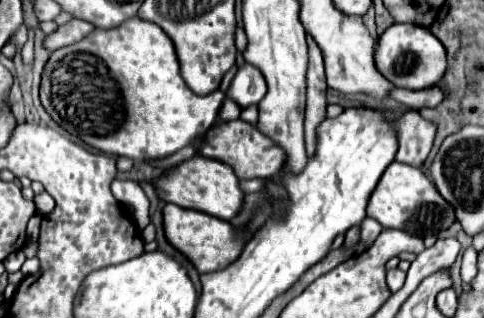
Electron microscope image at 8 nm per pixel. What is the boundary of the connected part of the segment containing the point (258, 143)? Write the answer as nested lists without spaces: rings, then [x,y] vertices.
[[[231,120],[231,122],[219,122],[207,132],[207,140],[201,146],[201,154],[207,158],[221,160],[229,164],[239,180],[245,178],[271,178],[279,174],[285,166],[287,154],[283,154],[283,148],[275,144],[267,134],[263,134],[255,124],[249,124],[245,120]]]

